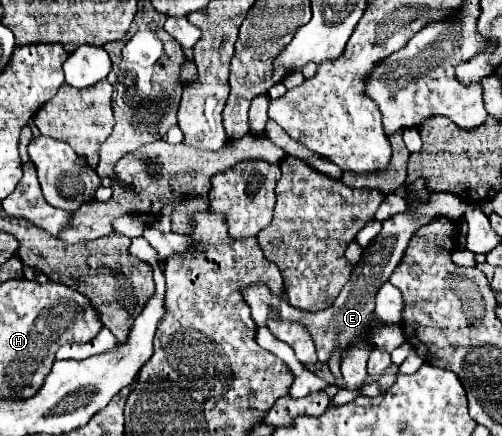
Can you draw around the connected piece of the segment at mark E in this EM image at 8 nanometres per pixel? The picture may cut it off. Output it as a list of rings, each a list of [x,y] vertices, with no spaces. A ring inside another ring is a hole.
[[[435,193],[431,197],[431,203],[421,205],[415,213],[397,213],[391,219],[383,221],[383,229],[381,233],[373,239],[373,243],[363,251],[361,261],[353,267],[351,279],[349,283],[341,289],[339,297],[335,299],[335,303],[323,311],[311,313],[311,311],[303,311],[303,309],[295,309],[291,307],[285,299],[279,299],[275,295],[271,295],[265,287],[247,287],[243,291],[247,305],[251,307],[251,317],[257,325],[267,325],[267,315],[271,313],[271,309],[275,309],[275,313],[279,313],[279,317],[283,317],[283,321],[303,321],[303,325],[307,325],[307,331],[313,337],[313,343],[317,347],[317,357],[321,363],[327,363],[335,351],[335,347],[341,347],[341,357],[345,357],[347,349],[359,341],[359,339],[367,339],[375,349],[385,351],[385,353],[393,353],[393,349],[397,349],[399,345],[403,345],[405,337],[403,337],[403,329],[401,327],[393,327],[393,325],[383,325],[381,321],[373,319],[373,311],[375,311],[375,293],[379,291],[379,287],[389,281],[391,273],[395,271],[395,267],[399,265],[399,261],[403,259],[403,253],[407,249],[407,243],[411,239],[411,235],[415,235],[415,231],[433,221],[439,215],[445,215],[447,219],[461,219],[463,213],[467,209],[467,201],[453,195],[453,193]]]

